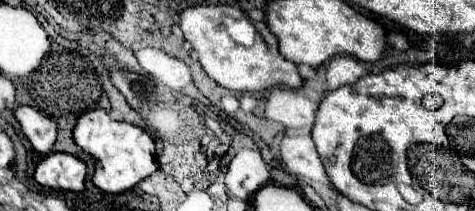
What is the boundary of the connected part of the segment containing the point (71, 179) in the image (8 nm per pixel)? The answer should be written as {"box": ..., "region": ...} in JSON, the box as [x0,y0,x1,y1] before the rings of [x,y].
{"box":[35,152,87,192],"region":[[[55,152],[37,164],[35,180],[47,188],[81,192],[85,186],[85,174],[87,166],[83,160],[65,152]]]}

